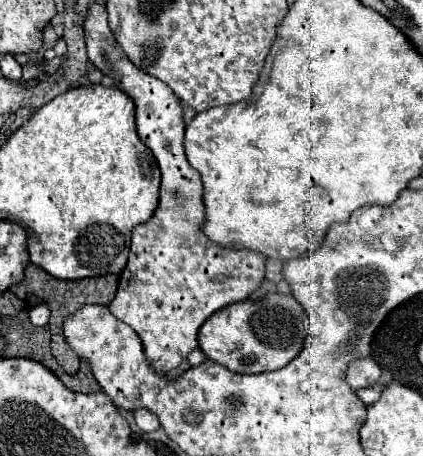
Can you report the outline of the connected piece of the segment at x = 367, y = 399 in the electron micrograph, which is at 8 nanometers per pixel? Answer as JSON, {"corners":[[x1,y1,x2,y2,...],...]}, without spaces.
{"corners":[[375,384,375,386,371,386,371,388,361,388,361,390,355,390,355,394,357,394,357,398,367,406,367,404,373,404,377,398,379,398,379,394,381,394,381,384]]}

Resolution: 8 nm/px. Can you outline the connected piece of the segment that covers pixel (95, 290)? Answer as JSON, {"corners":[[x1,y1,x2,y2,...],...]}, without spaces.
{"corners":[[29,264,25,270,25,278,23,282,19,282,17,286,11,288,13,294,17,294,25,304,35,306,35,304,45,304,51,310,51,318,49,318,49,328,51,328,51,352,55,356,55,360,59,362,59,366,67,372,67,374,77,374,79,370,79,358,69,350,67,342,61,338,61,322,65,316,73,314,75,310,79,310,85,304,101,304,107,306,117,290,117,276,113,274,105,274,105,276,97,276,97,278,83,278,83,280,57,280,53,276,49,276,45,270]]}

